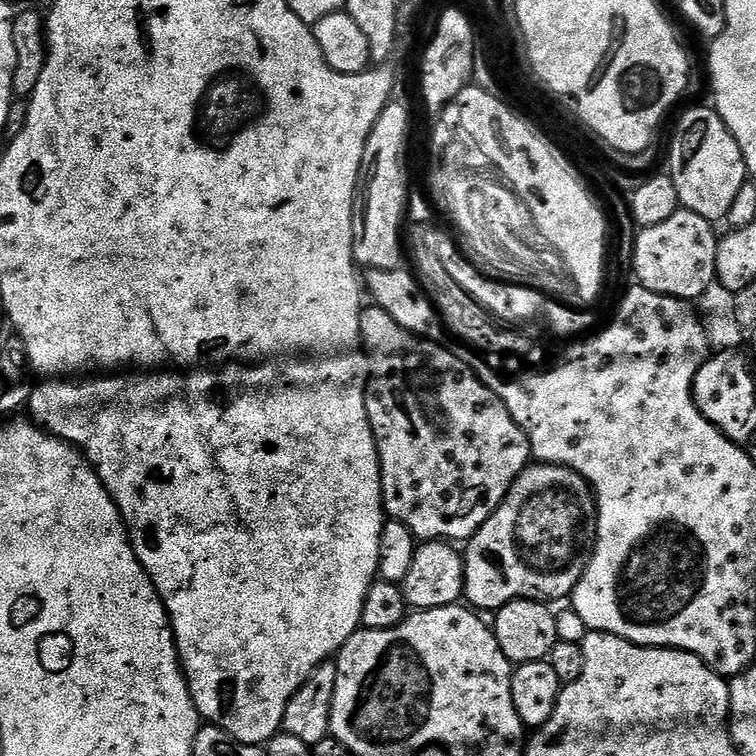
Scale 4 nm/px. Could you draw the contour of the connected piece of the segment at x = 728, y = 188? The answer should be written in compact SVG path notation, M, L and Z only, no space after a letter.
M712 106L692 108L677 122L672 145L668 148L666 172L678 189L681 209L713 222L727 217L734 198L738 198L738 190L750 180L734 134Z

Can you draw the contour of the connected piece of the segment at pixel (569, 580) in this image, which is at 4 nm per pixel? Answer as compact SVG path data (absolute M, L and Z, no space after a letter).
M533 463L518 474L504 501L465 548L464 596L473 609L498 609L515 600L567 601L596 548L592 487L573 468Z

